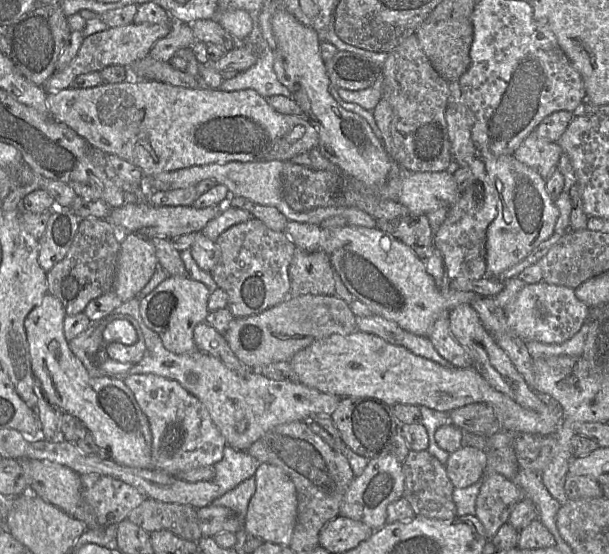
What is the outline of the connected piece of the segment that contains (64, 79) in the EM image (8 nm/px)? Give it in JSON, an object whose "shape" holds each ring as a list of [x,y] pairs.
{"shape":[[[172,20],[164,24],[130,23],[89,35],[83,39],[76,57],[61,71],[54,72],[43,86],[47,93],[57,92],[71,87],[74,79],[90,72],[100,71],[108,66],[120,65],[131,67],[136,61],[149,55],[152,46],[172,30]]]}

